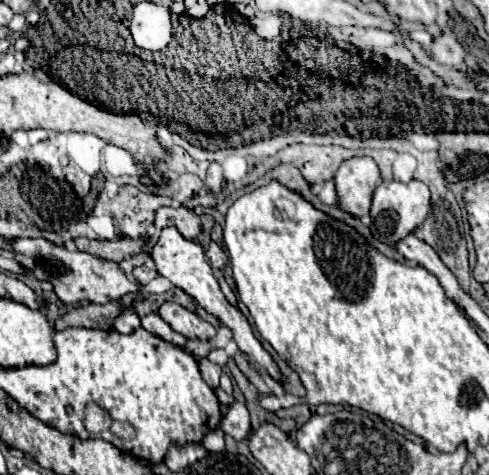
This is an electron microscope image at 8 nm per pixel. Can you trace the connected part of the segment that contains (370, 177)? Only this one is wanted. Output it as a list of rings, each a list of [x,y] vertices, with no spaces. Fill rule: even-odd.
[[[360,156],[360,158],[350,158],[350,160],[346,160],[346,162],[342,162],[342,166],[340,166],[340,170],[336,172],[336,176],[334,176],[334,186],[336,186],[336,194],[338,194],[338,208],[340,210],[344,210],[344,212],[348,212],[350,216],[354,216],[354,218],[364,218],[364,216],[368,216],[368,212],[370,212],[370,202],[372,202],[372,194],[374,194],[374,190],[382,184],[382,182],[390,182],[384,181],[378,172],[378,166],[376,166],[376,162],[372,160],[372,158],[366,158],[366,156]]]

